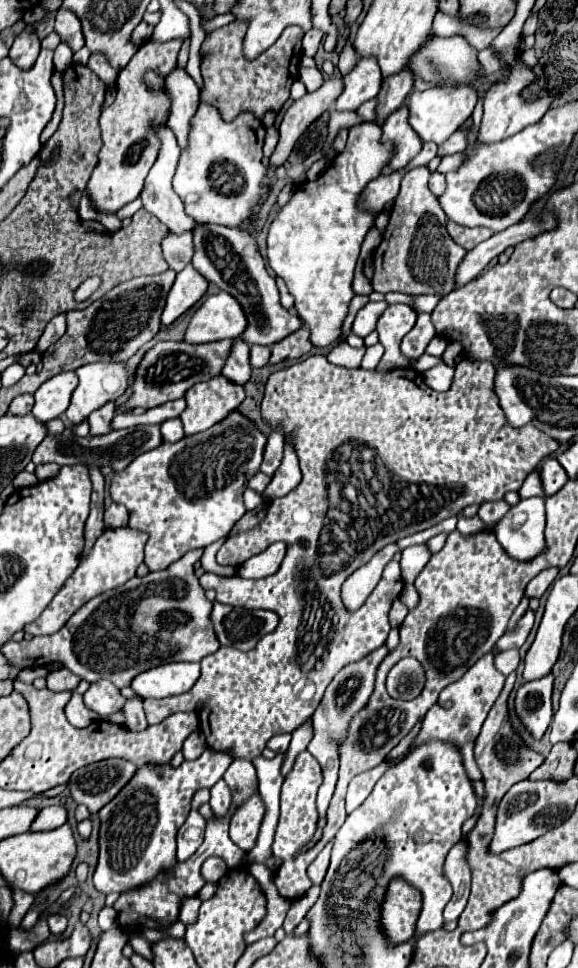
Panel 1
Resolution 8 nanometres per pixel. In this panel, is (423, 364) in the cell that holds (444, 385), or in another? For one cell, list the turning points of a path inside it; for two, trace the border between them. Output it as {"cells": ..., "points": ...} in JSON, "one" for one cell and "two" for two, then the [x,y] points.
{"cells":"two","points":[[422,374],[428,371],[429,369],[437,366],[439,362],[443,362]]}

